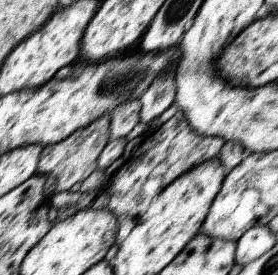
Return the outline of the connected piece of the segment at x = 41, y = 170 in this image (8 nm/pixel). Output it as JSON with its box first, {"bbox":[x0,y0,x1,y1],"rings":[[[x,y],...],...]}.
{"bbox":[37,113,110,194],"rings":[[[108,113],[99,117],[99,119],[95,119],[91,125],[87,125],[83,129],[77,129],[77,131],[60,143],[44,147],[37,173],[55,179],[55,194],[69,191],[75,183],[85,181],[91,173],[97,170],[99,153],[105,149],[105,145],[110,141],[109,127],[110,115]]]}

